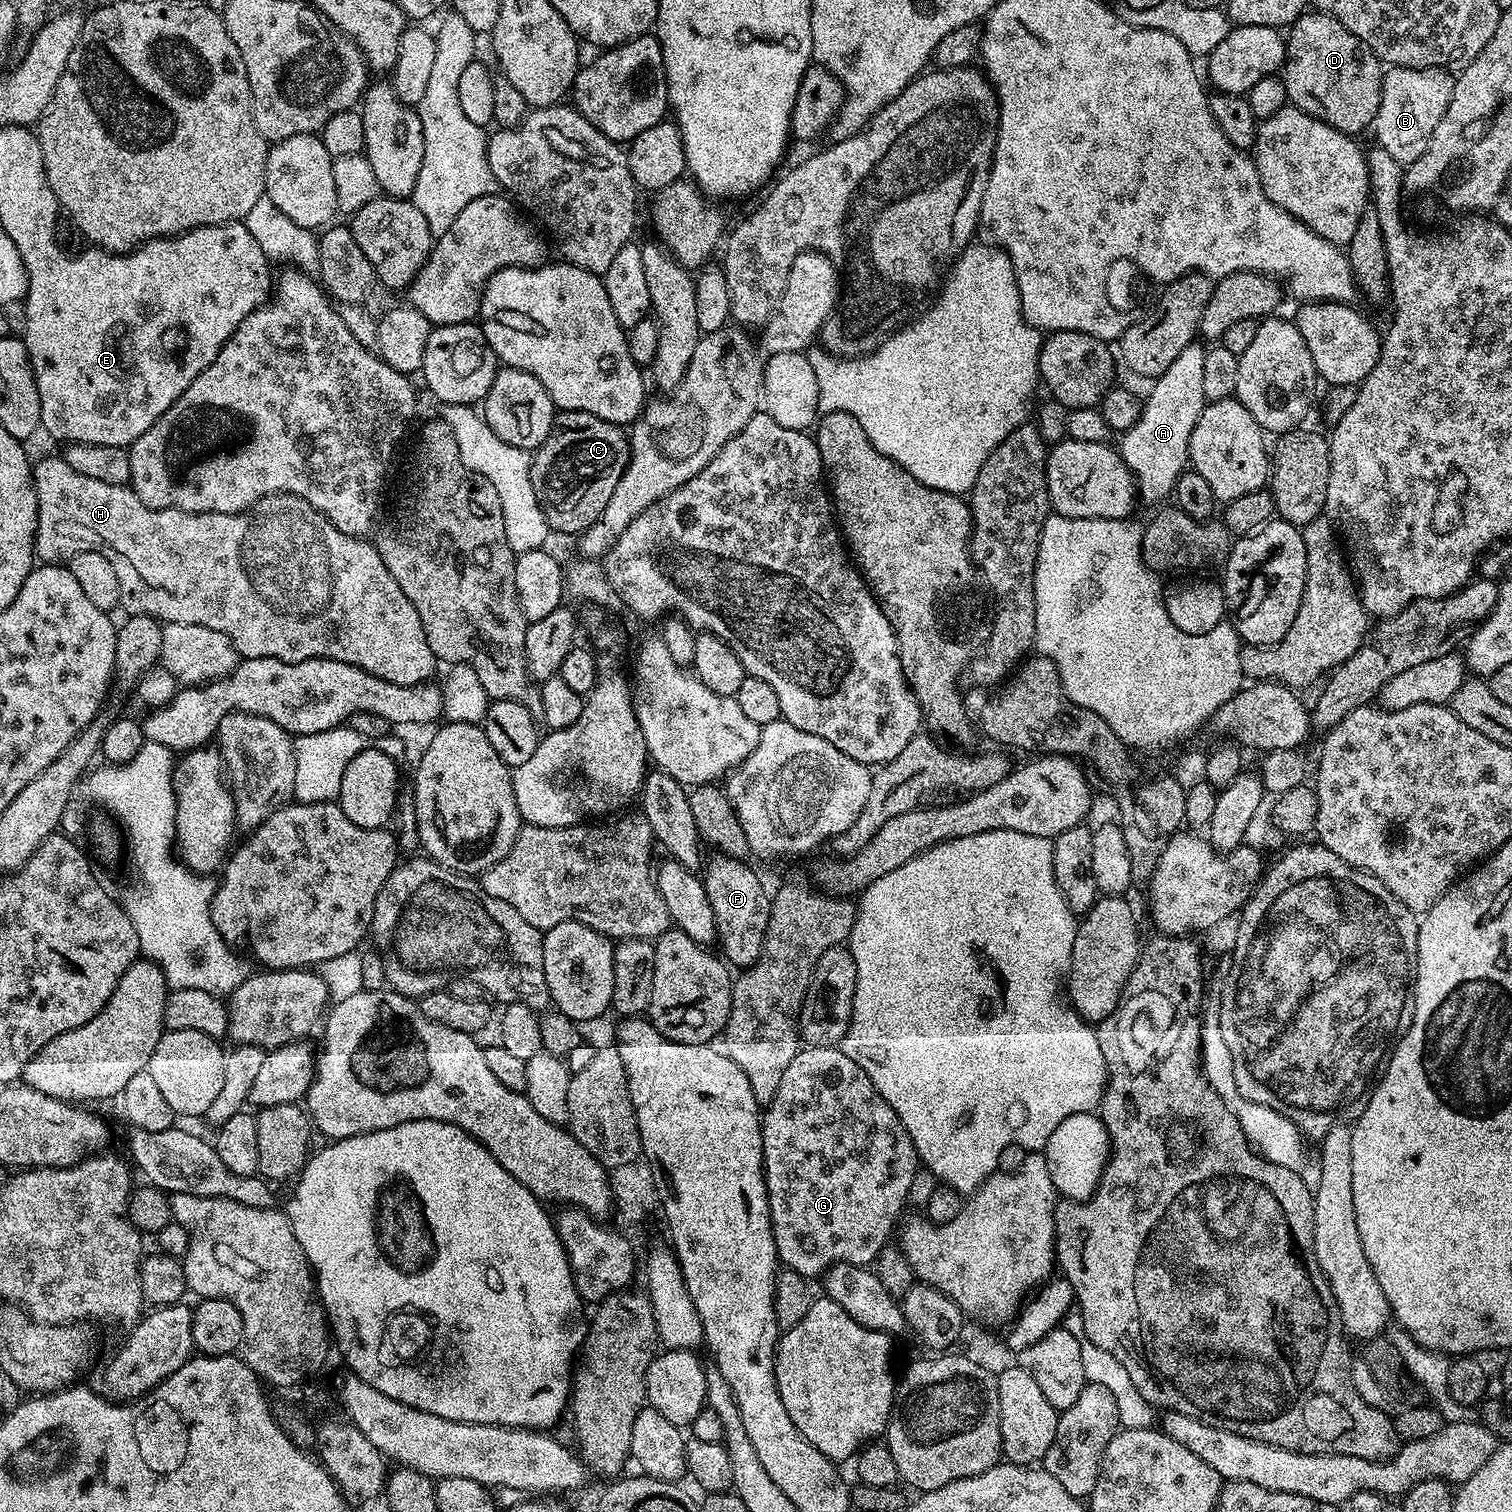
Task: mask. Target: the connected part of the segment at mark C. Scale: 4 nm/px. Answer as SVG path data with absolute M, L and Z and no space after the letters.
M561 411L550 434L531 453L530 482L537 496L538 506L553 533L584 533L606 510L606 504L611 501L611 494L618 486L628 462L629 437L620 432L623 431L617 425L594 414Z

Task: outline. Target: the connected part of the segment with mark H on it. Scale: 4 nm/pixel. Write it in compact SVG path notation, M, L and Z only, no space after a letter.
M60 454L48 456L45 460L37 459L33 463L32 485L36 491L41 533L61 528L62 531L69 532L72 536L80 535L82 539L92 543L89 545L99 546L111 553L113 557L121 556L132 567L132 569L117 567L116 577L120 579L125 589L144 587L145 594L152 596L152 600L125 599L122 608L125 608L128 616L153 616L155 620L169 624L193 624L194 626L206 626L210 630L218 630L218 634L226 634L226 638L230 638L237 653L244 658L278 658L282 662L291 664L297 664L303 660L337 660L346 662L350 666L358 666L398 686L423 684L435 677L432 675L436 672L438 661L434 645L428 640L428 629L425 628L422 618L418 618L418 610L414 610L410 598L402 594L402 586L394 582L394 574L386 570L386 562L382 562L375 543L359 536L342 534L342 530L333 526L324 517L324 513L310 506L310 502L292 495L291 492L278 492L275 496L264 496L257 500L247 512L183 512L177 508L147 508L132 493L131 487L86 478L86 474L78 474L78 470L73 470Z

